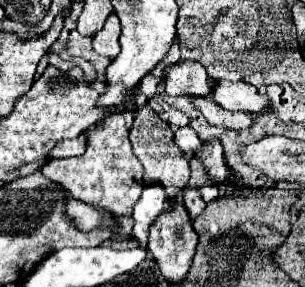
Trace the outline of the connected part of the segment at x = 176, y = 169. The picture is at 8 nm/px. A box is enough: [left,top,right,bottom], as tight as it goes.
[129,106,189,200]

